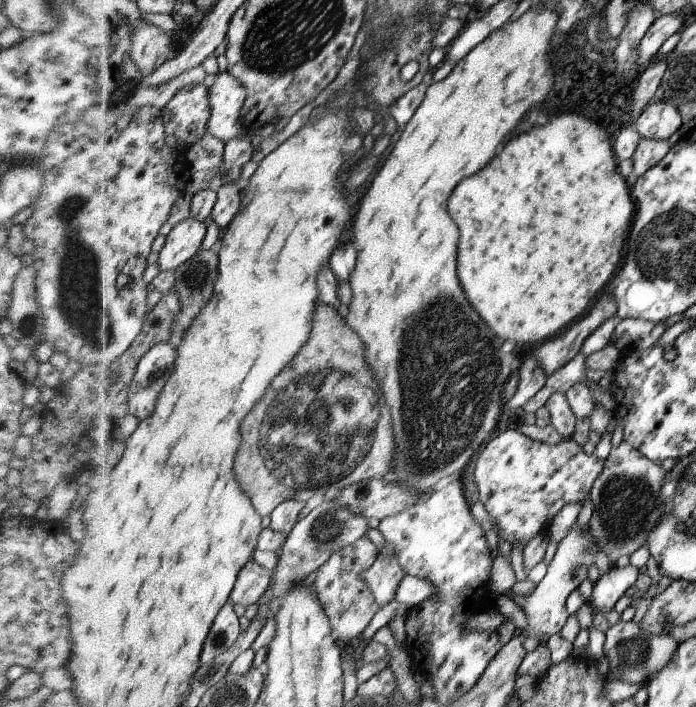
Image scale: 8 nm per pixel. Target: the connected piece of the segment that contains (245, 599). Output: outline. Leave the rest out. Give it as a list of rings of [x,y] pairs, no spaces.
[[[252,560],[239,576],[231,603],[240,604],[245,608],[258,604],[268,592],[270,582],[272,582],[272,571],[264,568],[260,562]]]

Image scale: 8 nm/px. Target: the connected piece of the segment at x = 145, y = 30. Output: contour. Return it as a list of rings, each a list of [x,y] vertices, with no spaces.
[[[141,20],[134,28],[132,57],[138,80],[151,76],[174,55],[174,43],[168,32]]]

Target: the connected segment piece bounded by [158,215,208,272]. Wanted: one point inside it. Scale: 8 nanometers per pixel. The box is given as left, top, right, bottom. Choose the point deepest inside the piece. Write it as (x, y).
(184, 242)

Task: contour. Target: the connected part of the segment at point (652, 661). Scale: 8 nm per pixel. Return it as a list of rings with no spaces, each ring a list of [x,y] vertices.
[[[619,621],[617,624],[612,624],[605,634],[604,656],[608,659],[612,670],[622,672],[620,678],[624,683],[641,685],[646,683],[648,686],[654,674],[658,674],[662,668],[666,668],[666,664],[670,662],[672,654],[679,646],[670,634],[654,636],[654,634],[650,634],[650,630],[642,632],[641,625],[633,621]]]

